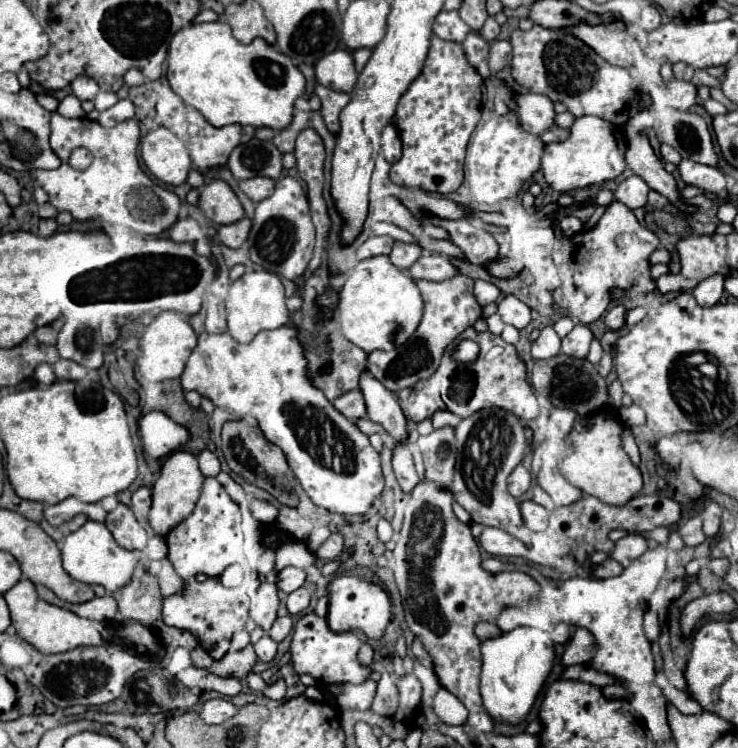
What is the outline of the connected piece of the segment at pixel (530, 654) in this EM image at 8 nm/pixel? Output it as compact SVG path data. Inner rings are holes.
M515 627L509 633L481 641L483 671L481 695L483 705L493 719L507 723L522 723L543 689L555 658L555 643L547 631L537 627Z

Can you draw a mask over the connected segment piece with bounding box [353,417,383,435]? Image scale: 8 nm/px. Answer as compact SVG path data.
M363 417L363 419L357 419L357 421L353 421L357 427L359 427L359 431L361 433L365 433L365 435L371 435L371 433L383 433L383 429L381 429L381 425L377 425L377 423L373 423L371 419L367 419L367 417Z

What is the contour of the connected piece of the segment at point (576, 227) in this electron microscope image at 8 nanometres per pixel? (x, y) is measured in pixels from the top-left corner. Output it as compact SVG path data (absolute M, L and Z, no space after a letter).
M569 215L569 217L561 219L561 225L559 225L559 231L561 231L561 241L563 241L563 239L567 239L567 237L575 235L577 231L583 231L583 225L581 225L581 221L579 221L577 217Z

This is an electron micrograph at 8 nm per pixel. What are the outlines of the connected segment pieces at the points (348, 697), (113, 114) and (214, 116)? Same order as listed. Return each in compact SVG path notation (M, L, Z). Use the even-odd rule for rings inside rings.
M367 679L359 685L353 685L353 683L345 683L339 697L337 697L337 703L339 707L345 711L345 709L371 709L371 703L373 703L373 697L377 693L377 683L373 679Z
M119 99L113 107L101 111L99 123L105 127L113 127L113 125L127 121L127 119L133 119L133 117L135 117L135 105L129 99Z
M215 21L215 23L189 23L185 27L181 27L171 43L169 43L169 49L167 49L167 71L165 71L165 77L171 85L171 89L193 109L197 109L211 125L215 127L223 127L223 125L229 125L229 123L241 123L241 125L251 125L251 127L271 127L271 129L283 129L285 125L289 125L291 117L293 117L293 101L303 93L305 89L305 77L303 73L291 63L289 57L285 57L283 53L279 53L275 47L267 45L263 39L253 39L249 45L243 45L235 39L231 27L225 23L225 21Z

